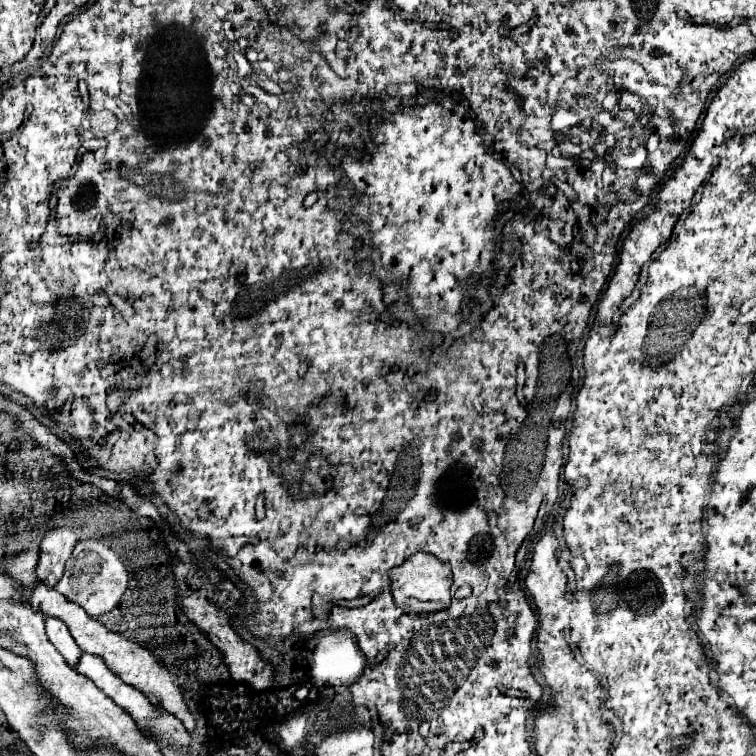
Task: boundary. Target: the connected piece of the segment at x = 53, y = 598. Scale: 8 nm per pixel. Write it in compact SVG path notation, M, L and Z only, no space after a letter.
M38 581L36 587L32 589L32 595L28 597L28 605L30 605L30 607L36 607L36 611L44 613L46 617L56 617L56 619L64 621L64 623L68 625L68 629L70 629L74 641L80 645L82 651L102 657L104 663L108 665L108 669L110 669L114 675L118 675L124 683L128 683L128 685L138 687L140 691L144 691L144 695L148 695L148 699L150 699L154 705L160 705L160 707L166 709L168 713L176 715L176 717L184 723L184 727L186 727L190 733L194 731L196 723L194 723L194 719L192 719L192 715L190 715L190 711L188 711L188 707L186 707L186 701L182 699L180 689L174 685L174 679L172 679L172 675L168 673L168 669L166 669L148 649L144 649L144 647L140 647L140 645L128 641L128 639L124 639L124 637L118 635L118 633L108 631L100 621L96 621L94 617L86 615L86 611L84 611L80 605L76 605L76 603L64 599L62 593L58 593L56 589L44 585L42 581Z

